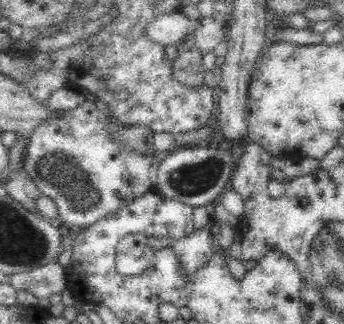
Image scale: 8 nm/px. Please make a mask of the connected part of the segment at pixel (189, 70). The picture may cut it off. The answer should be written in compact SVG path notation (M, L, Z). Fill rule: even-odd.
M194 36L183 38L175 44L177 47L177 58L173 66L173 76L181 84L193 88L193 86L203 86L205 83L202 67L202 51L196 46Z

